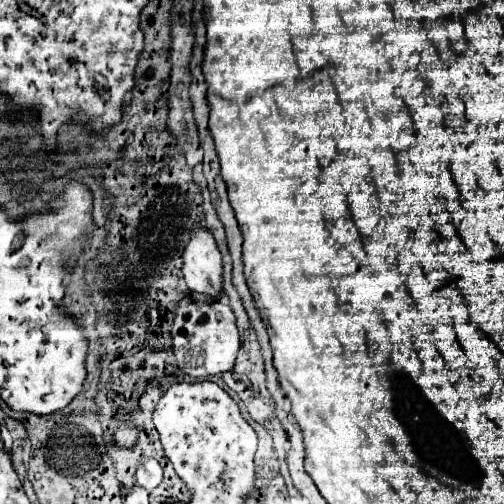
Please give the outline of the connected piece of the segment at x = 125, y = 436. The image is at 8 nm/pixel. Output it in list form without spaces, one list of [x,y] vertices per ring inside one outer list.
[[[120,424],[116,430],[114,430],[114,442],[118,446],[132,446],[136,442],[136,426],[134,424]]]

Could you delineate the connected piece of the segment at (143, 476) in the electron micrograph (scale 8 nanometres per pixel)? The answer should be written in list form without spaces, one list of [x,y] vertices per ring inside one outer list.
[[[144,460],[136,470],[136,480],[148,492],[154,490],[162,480],[162,466],[156,460]]]

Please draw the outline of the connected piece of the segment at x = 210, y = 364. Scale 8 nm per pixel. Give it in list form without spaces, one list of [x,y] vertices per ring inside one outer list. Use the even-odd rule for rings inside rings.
[[[190,292],[178,302],[170,336],[178,368],[194,378],[206,378],[232,370],[240,348],[240,336],[230,306],[200,292]]]

